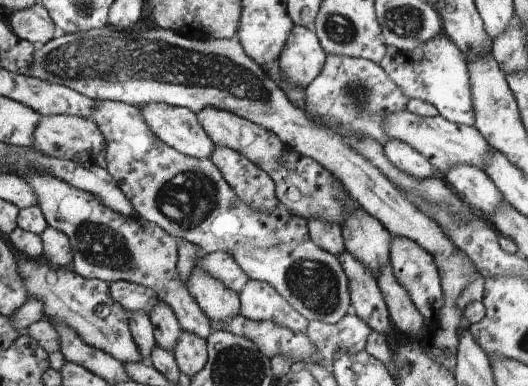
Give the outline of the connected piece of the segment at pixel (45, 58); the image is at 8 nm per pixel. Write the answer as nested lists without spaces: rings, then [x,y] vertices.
[[[110,25],[104,28],[93,29],[89,32],[80,32],[76,34],[59,33],[53,40],[46,45],[39,46],[35,51],[35,57],[32,58],[31,70],[28,75],[34,78],[40,78],[44,82],[70,87],[86,95],[87,98],[94,102],[95,100],[108,100],[126,103],[124,98],[114,98],[110,96],[110,88],[132,88],[132,82],[142,84],[142,88],[150,88],[152,96],[150,98],[128,98],[128,105],[138,107],[142,100],[158,100],[158,103],[168,104],[170,106],[186,107],[198,114],[207,108],[218,108],[226,110],[232,114],[260,125],[266,130],[276,134],[276,137],[286,146],[289,151],[316,160],[321,166],[324,166],[340,183],[367,214],[376,218],[393,237],[405,237],[416,242],[421,248],[424,248],[433,258],[437,265],[442,292],[444,292],[444,306],[440,310],[440,318],[433,324],[432,343],[438,346],[440,350],[448,350],[454,354],[459,346],[457,329],[460,325],[460,310],[456,306],[456,300],[464,292],[464,288],[474,281],[474,272],[476,266],[470,262],[466,254],[462,253],[444,236],[440,226],[428,218],[427,214],[420,212],[408,198],[404,198],[402,192],[372,164],[362,154],[358,154],[348,142],[342,138],[341,134],[314,122],[311,117],[295,106],[287,98],[286,92],[282,87],[259,66],[247,52],[243,50],[243,44],[235,36],[230,39],[212,38],[192,38],[191,35],[178,34],[174,30],[166,30],[156,26],[156,30],[146,30],[146,28],[134,28],[134,30],[120,31]]]

